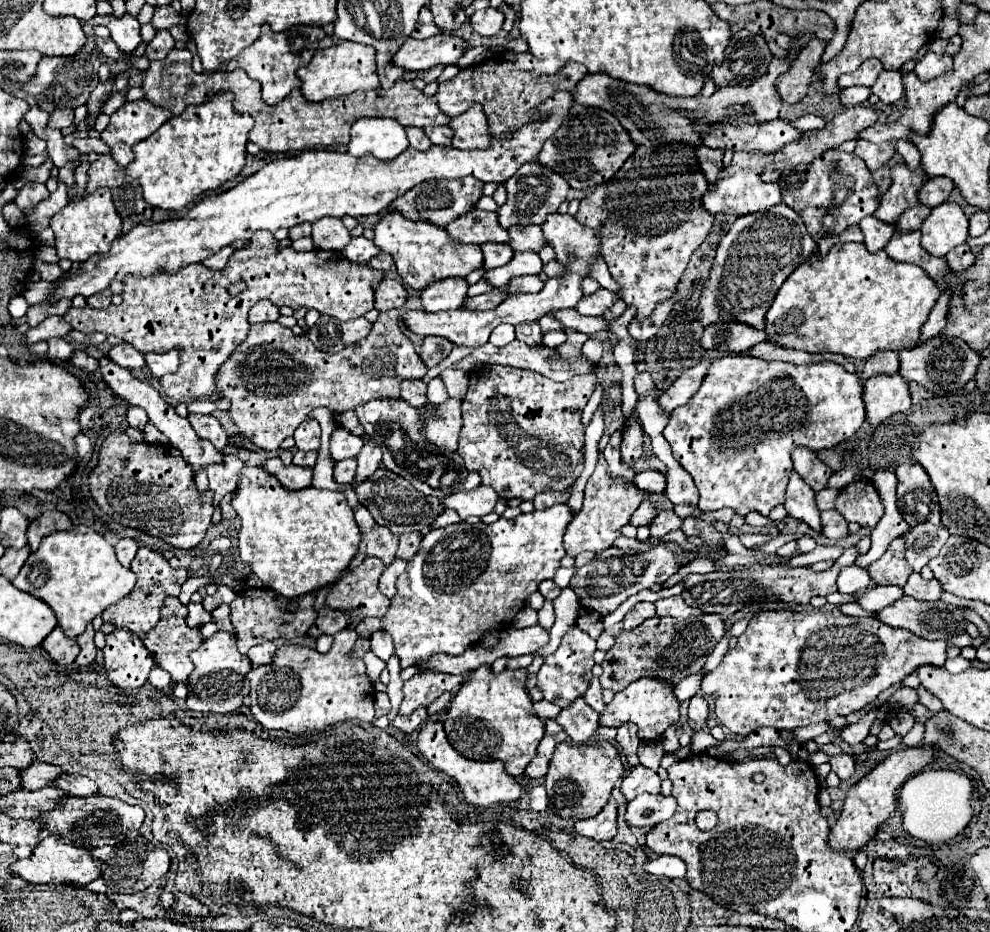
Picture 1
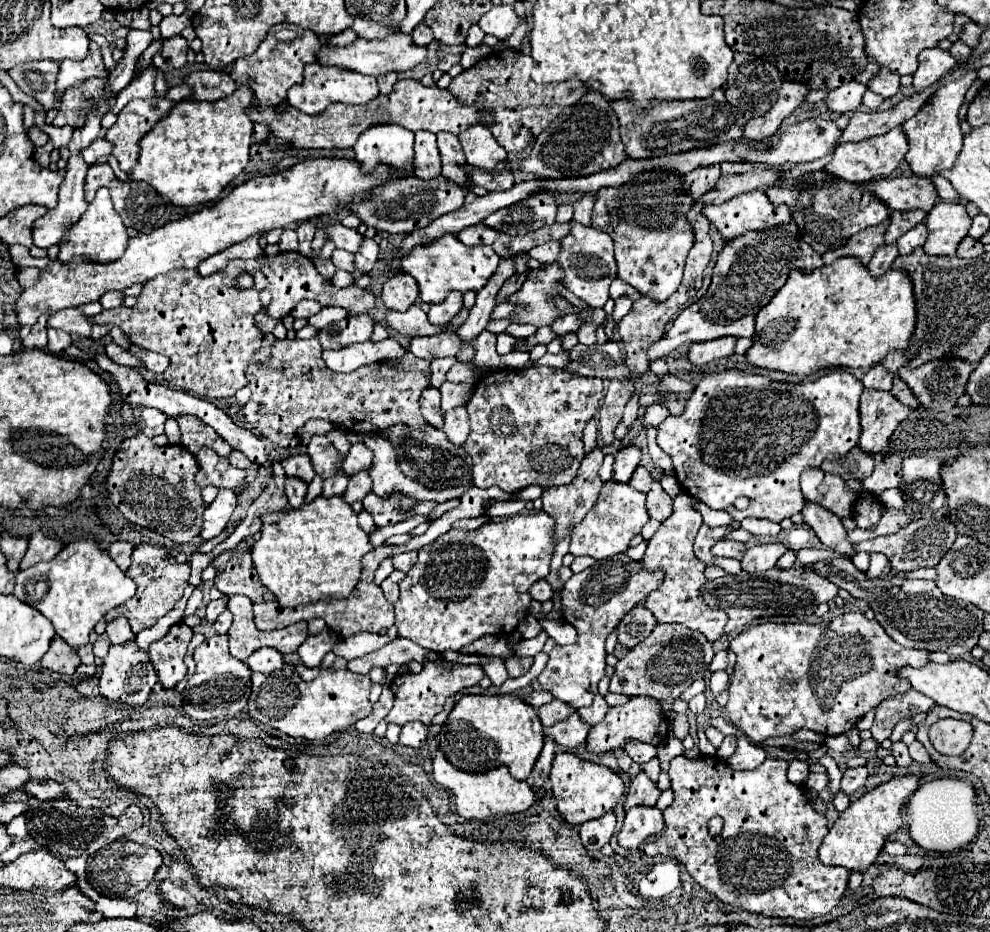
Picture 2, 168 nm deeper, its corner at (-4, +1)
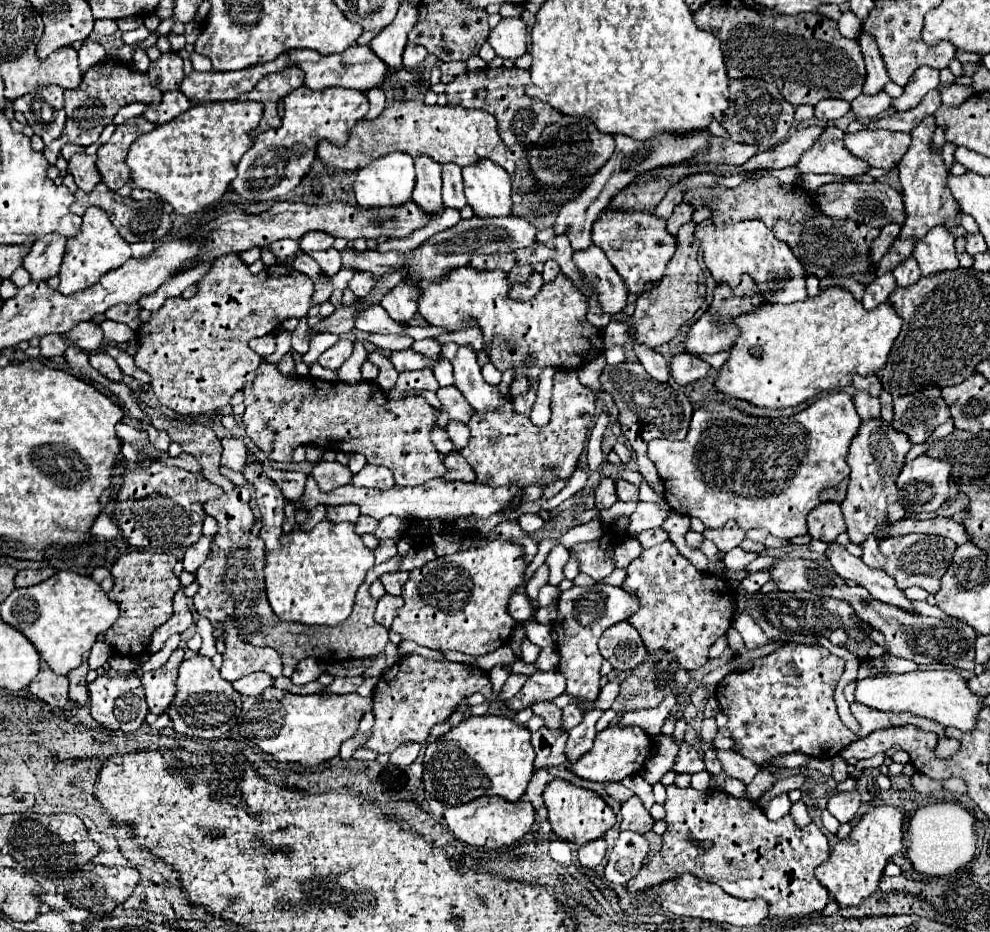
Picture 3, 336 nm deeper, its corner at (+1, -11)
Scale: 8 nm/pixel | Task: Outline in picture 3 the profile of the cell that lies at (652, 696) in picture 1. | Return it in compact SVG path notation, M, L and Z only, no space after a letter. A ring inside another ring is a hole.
M625 726L625 728L605 728L603 732L597 734L593 748L581 756L575 764L571 764L571 772L579 778L593 780L593 782L621 782L623 778L637 774L641 764L645 762L647 756L653 752L653 742L651 738L639 728L639 726Z

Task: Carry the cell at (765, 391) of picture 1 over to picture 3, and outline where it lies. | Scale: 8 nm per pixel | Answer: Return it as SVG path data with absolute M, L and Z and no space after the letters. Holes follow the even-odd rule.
M843 390L825 394L803 412L783 418L751 418L729 404L709 404L693 412L685 440L651 440L649 458L663 480L665 500L675 512L699 518L707 528L719 528L725 520L735 518L745 530L765 528L777 538L795 538L807 534L807 516L819 506L819 492L849 476L845 458L859 426L861 418Z

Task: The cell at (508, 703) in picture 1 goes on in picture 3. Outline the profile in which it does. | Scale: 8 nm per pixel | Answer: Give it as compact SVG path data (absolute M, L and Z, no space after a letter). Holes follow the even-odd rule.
M473 716L451 728L435 744L427 746L423 760L423 788L431 798L447 806L467 804L479 796L501 796L507 802L517 802L525 794L525 788L533 776L533 760L535 752L531 746L531 732L525 726L517 726L513 720L503 716Z

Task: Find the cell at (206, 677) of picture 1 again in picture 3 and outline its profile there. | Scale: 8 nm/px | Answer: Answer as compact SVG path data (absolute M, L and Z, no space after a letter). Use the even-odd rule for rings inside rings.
M195 654L191 658L185 658L179 666L177 674L177 694L167 710L173 730L179 736L187 738L221 738L223 728L227 728L227 722L231 726L231 720L235 720L241 712L241 696L233 692L231 682L225 682L219 674L219 670L213 668L211 660Z

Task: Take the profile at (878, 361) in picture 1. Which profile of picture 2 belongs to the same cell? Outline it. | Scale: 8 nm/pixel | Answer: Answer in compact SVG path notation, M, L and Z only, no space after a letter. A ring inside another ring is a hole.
M880 362L874 364L866 376L862 378L862 384L864 388L876 388L876 390L890 390L892 388L892 380L894 380L896 374L888 372Z

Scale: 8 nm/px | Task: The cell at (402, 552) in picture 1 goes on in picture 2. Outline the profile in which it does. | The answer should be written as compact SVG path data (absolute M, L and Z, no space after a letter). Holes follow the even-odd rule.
M412 550L412 552L402 552L398 556L394 556L394 568L402 570L402 572L408 572L412 568L412 564L416 564L418 560L418 552Z

